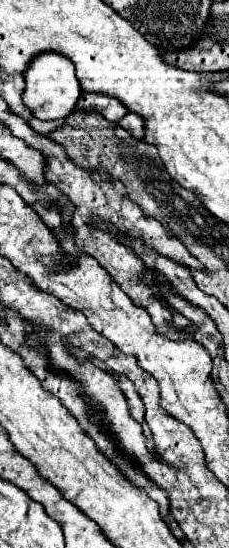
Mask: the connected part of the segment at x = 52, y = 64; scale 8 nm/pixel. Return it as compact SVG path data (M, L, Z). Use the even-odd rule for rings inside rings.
M48 52L38 55L38 59L34 59L34 63L30 65L30 71L26 71L24 79L26 89L22 99L42 121L68 117L74 111L78 97L82 95L82 89L78 87L78 77L74 75L74 65L70 63L70 59L62 59L60 54Z

